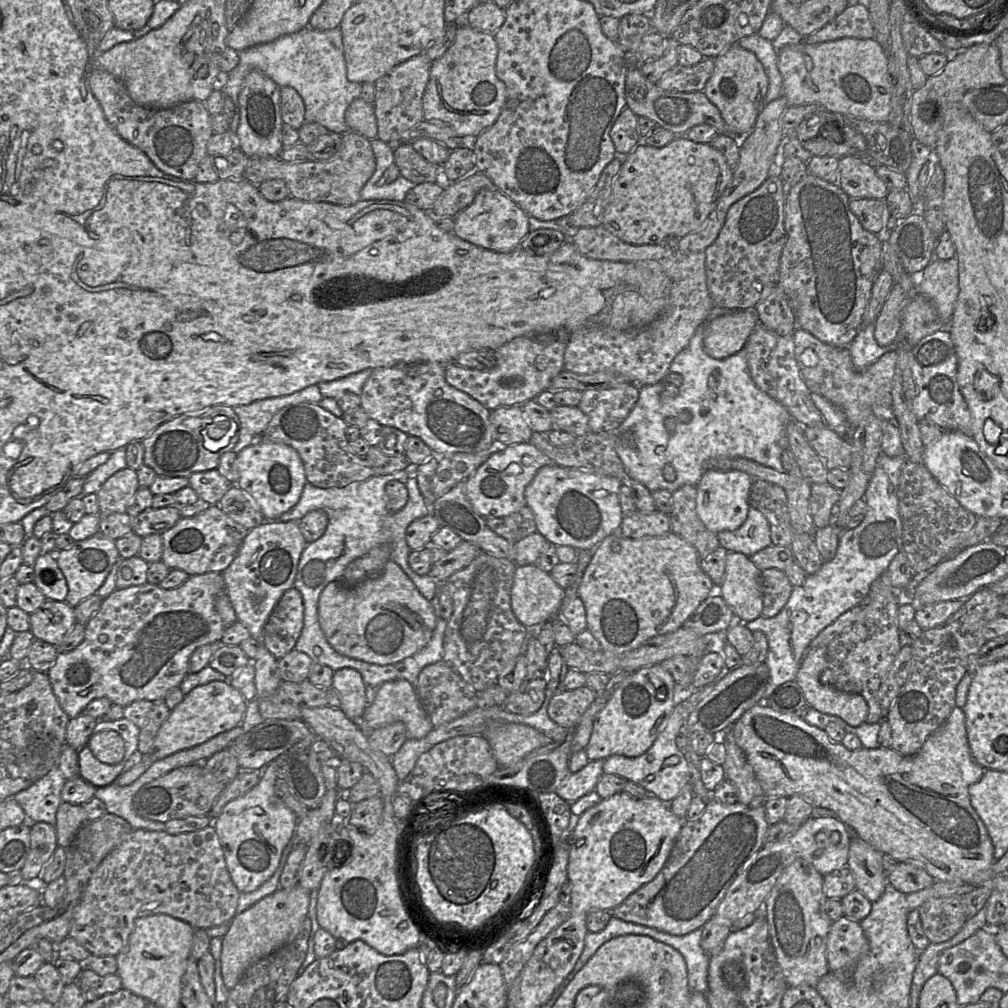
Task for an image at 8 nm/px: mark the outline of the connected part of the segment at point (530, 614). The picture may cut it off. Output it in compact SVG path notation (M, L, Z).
M535 564L517 566L511 588L511 607L517 620L529 630L538 631L543 624L558 615L564 597L564 589L556 584L552 576Z

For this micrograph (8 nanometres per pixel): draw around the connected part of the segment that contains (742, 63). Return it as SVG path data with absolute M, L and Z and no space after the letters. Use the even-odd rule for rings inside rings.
M735 44L715 58L713 73L703 91L719 109L729 134L738 137L740 141L753 129L764 106L767 90L768 76L761 62L753 52Z

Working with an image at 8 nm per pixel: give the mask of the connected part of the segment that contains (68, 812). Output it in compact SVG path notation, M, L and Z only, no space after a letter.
M62 801L56 813L56 834L58 846L68 848L79 829L88 822L82 804Z

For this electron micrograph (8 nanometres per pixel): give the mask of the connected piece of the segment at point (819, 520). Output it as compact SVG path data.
M828 483L811 484L809 507L816 529L832 523L831 509L838 503L840 491Z

